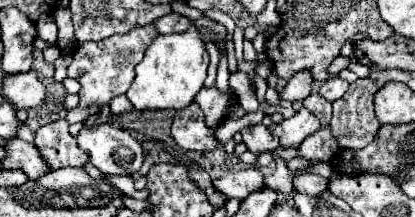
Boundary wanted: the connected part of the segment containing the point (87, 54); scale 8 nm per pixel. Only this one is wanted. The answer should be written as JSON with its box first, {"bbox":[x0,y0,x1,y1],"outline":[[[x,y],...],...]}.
{"bbox":[66,24,158,122],"outline":[[[146,24],[140,28],[134,28],[128,34],[122,36],[110,36],[108,40],[100,42],[78,42],[72,50],[72,64],[68,66],[68,76],[80,82],[80,104],[68,112],[66,120],[82,122],[88,118],[88,114],[98,112],[102,106],[106,106],[114,96],[126,94],[134,80],[134,66],[144,58],[146,48],[152,44],[152,40],[158,36],[156,26]]]}

